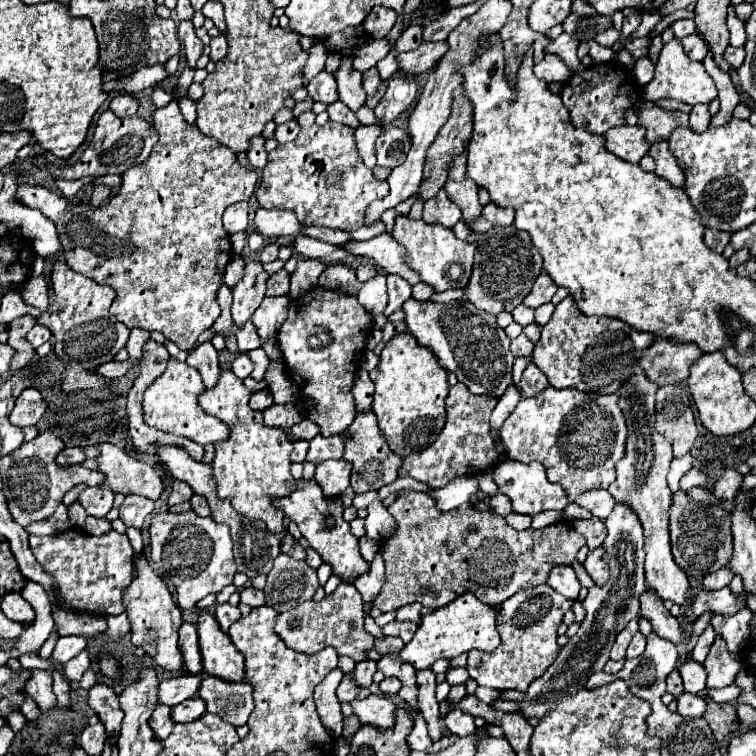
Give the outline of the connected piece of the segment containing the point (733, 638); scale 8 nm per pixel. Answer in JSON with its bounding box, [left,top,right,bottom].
[711,608,753,652]

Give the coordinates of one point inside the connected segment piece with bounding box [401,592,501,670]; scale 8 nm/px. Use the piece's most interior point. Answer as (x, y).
(465, 624)

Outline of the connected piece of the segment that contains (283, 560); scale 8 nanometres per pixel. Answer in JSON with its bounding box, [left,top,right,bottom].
[263,554,317,612]

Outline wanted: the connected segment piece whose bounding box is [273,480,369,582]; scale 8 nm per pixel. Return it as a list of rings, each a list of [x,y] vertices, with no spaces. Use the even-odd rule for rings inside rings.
[[[299,480],[297,490],[289,498],[279,498],[273,504],[275,504],[275,508],[283,510],[285,516],[299,526],[299,530],[307,538],[309,546],[323,558],[323,562],[331,564],[333,574],[339,576],[341,582],[353,582],[361,574],[369,572],[369,564],[359,554],[357,538],[351,534],[349,524],[343,520],[341,498],[327,500],[315,480],[311,480],[311,482]]]

